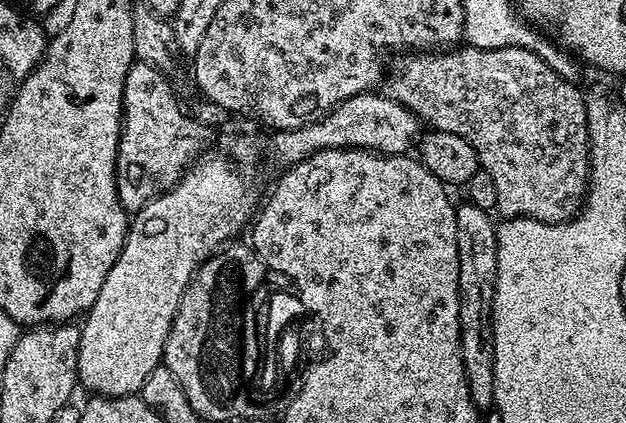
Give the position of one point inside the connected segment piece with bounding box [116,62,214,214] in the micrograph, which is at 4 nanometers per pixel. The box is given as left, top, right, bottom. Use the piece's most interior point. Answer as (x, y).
(166, 141)

